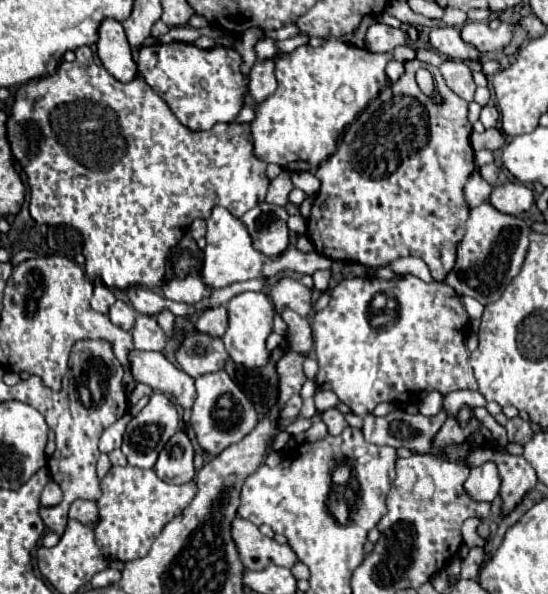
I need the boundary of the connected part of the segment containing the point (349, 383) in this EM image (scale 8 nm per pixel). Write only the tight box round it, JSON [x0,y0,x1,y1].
[311,274,477,416]

